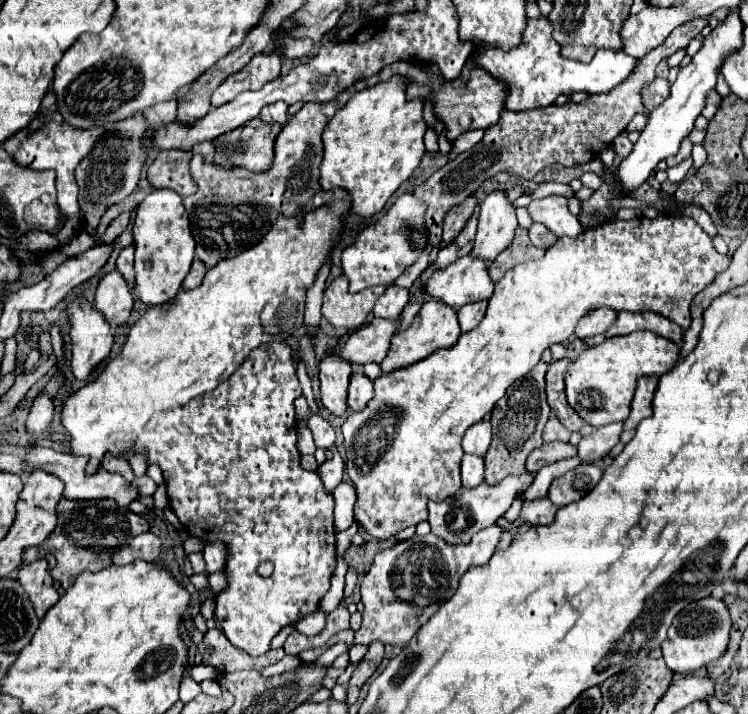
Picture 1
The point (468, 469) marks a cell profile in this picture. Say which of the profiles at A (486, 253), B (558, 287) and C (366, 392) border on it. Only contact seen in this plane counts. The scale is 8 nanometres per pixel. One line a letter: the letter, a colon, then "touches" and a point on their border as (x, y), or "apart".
A: apart
B: touches (460, 472)
C: apart

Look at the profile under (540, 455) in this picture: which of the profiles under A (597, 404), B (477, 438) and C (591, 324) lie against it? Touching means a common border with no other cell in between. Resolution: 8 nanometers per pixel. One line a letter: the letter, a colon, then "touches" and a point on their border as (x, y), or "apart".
A: apart
B: apart
C: apart

